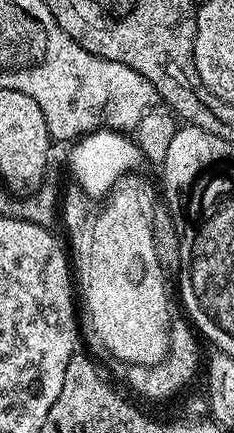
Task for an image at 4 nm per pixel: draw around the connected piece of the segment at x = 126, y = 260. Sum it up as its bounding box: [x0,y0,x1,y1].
[71,171,171,366]

